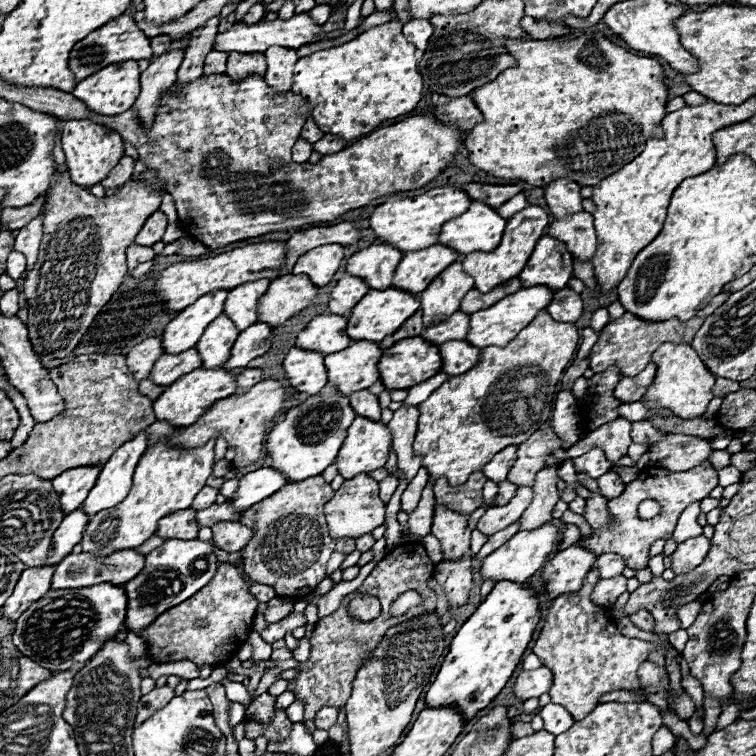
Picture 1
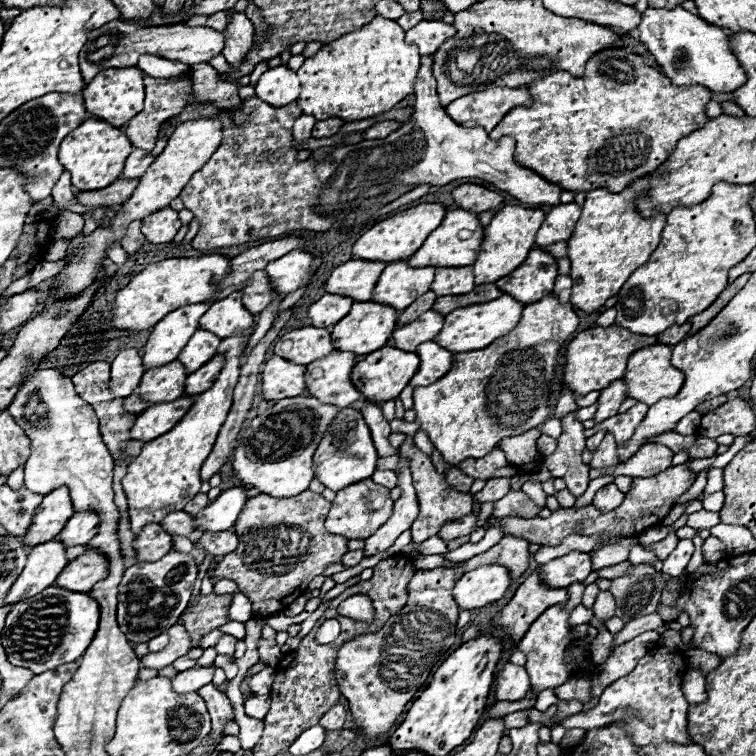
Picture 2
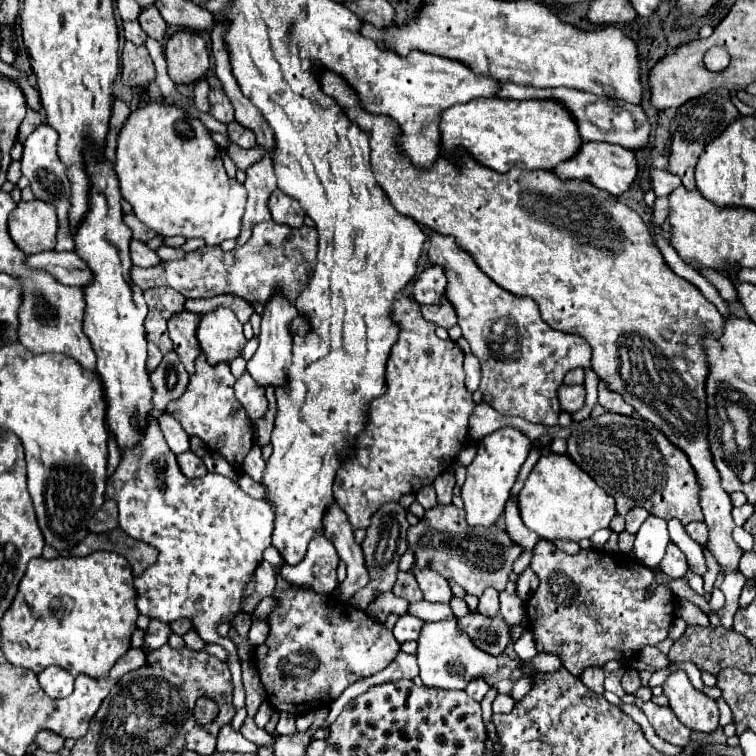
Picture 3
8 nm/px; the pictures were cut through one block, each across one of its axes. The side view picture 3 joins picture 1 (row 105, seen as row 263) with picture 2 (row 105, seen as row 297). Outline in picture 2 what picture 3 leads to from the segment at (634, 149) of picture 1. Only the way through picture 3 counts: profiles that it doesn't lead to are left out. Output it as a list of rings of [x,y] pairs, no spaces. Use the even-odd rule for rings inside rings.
[[[606,48],[586,62],[582,78],[558,70],[550,76],[536,78],[526,84],[532,104],[512,108],[490,132],[492,140],[512,136],[516,140],[514,162],[540,174],[552,184],[560,184],[570,192],[590,192],[608,188],[620,192],[628,182],[656,170],[668,160],[676,142],[708,122],[704,106],[710,92],[702,86],[674,86],[668,76],[644,64],[642,56],[630,54],[626,48]]]

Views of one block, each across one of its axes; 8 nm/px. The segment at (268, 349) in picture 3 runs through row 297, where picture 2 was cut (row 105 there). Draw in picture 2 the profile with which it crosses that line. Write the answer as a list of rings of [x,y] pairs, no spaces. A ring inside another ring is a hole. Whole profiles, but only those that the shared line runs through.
[[[288,66],[268,68],[256,82],[256,96],[260,96],[270,106],[286,106],[294,102],[300,90],[298,76]]]

